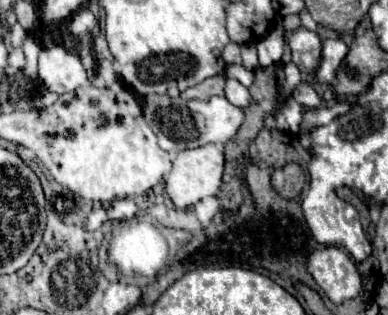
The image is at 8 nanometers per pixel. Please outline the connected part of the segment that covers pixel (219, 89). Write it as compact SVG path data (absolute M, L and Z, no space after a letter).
M212 76L212 78L206 78L204 82L200 82L200 84L192 86L192 88L188 88L188 90L184 90L180 96L184 100L194 100L194 98L206 100L206 98L216 96L216 94L224 96L224 82L226 82L224 76Z

